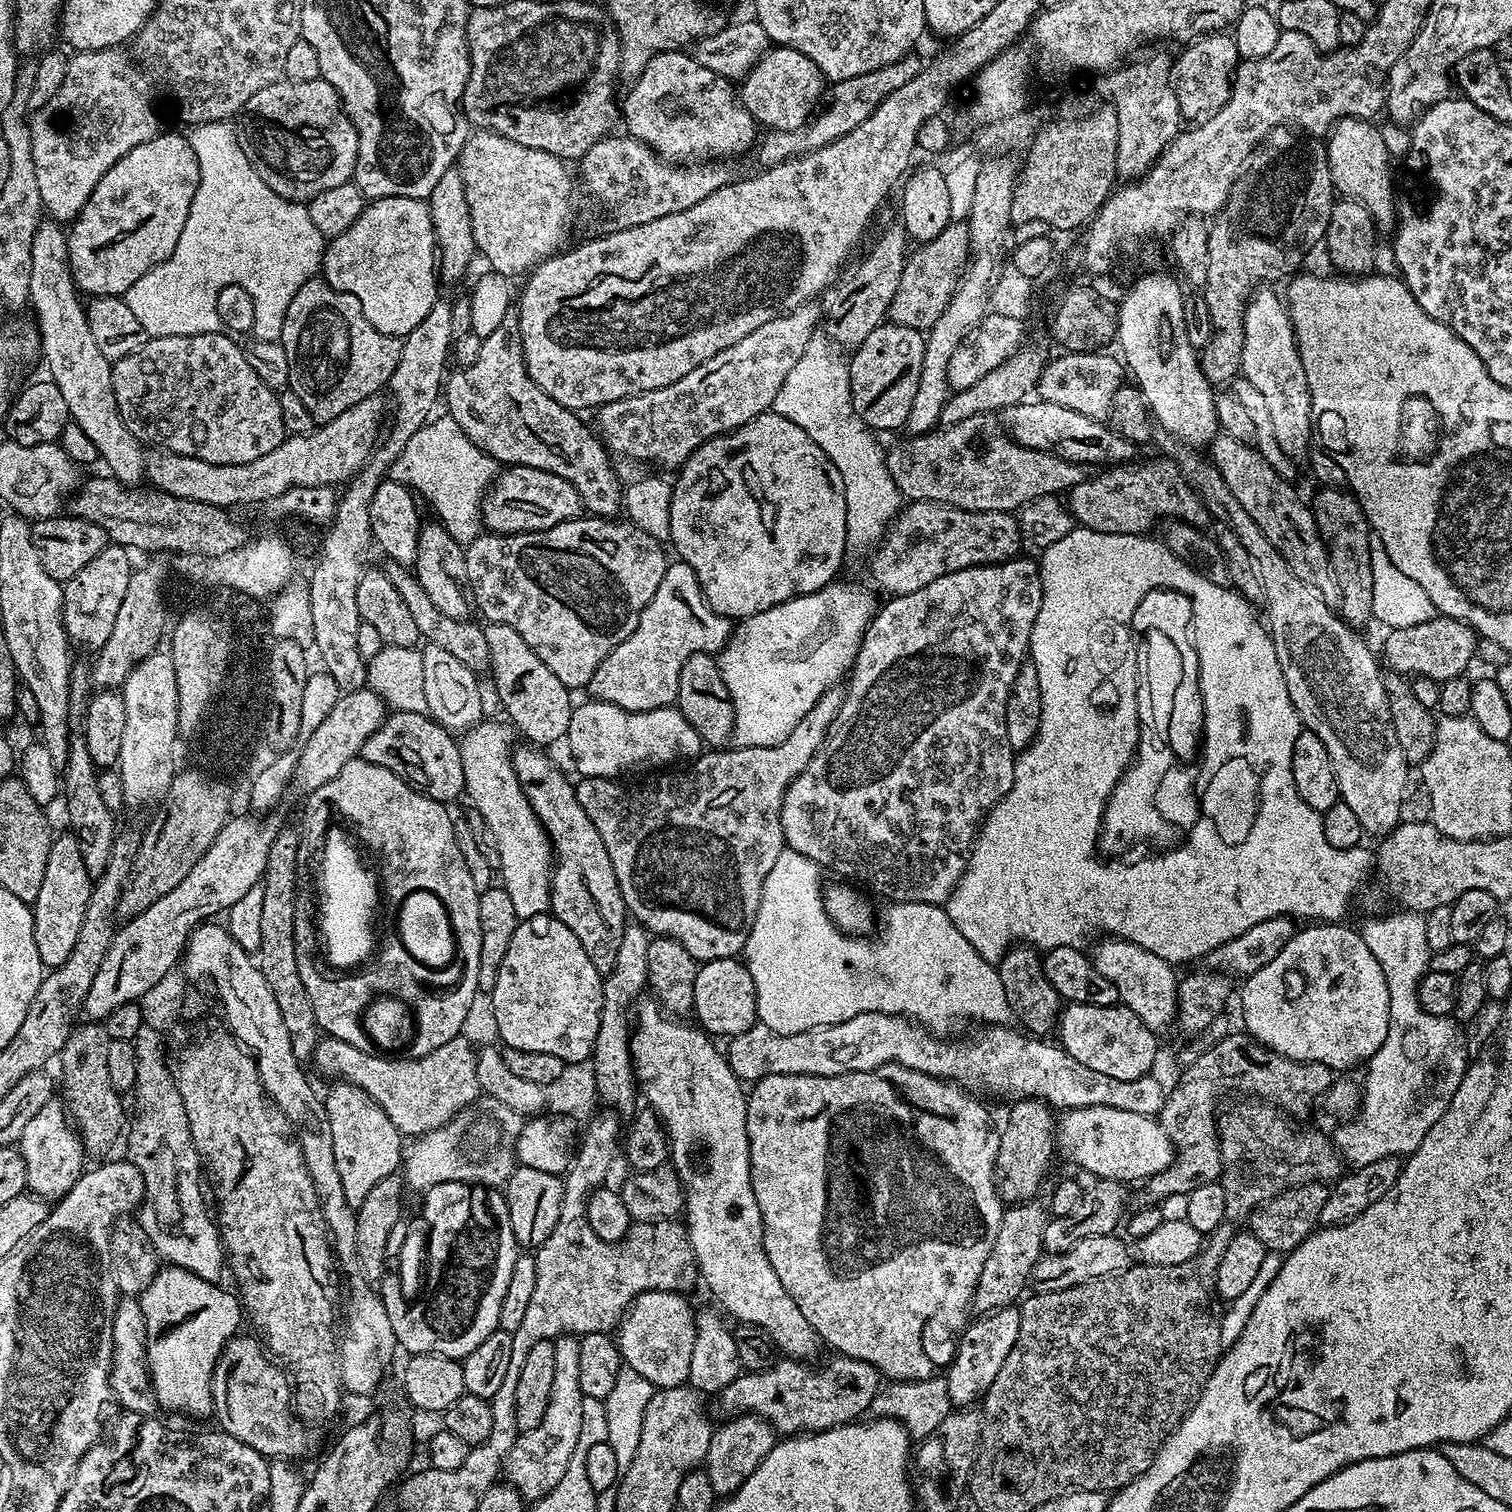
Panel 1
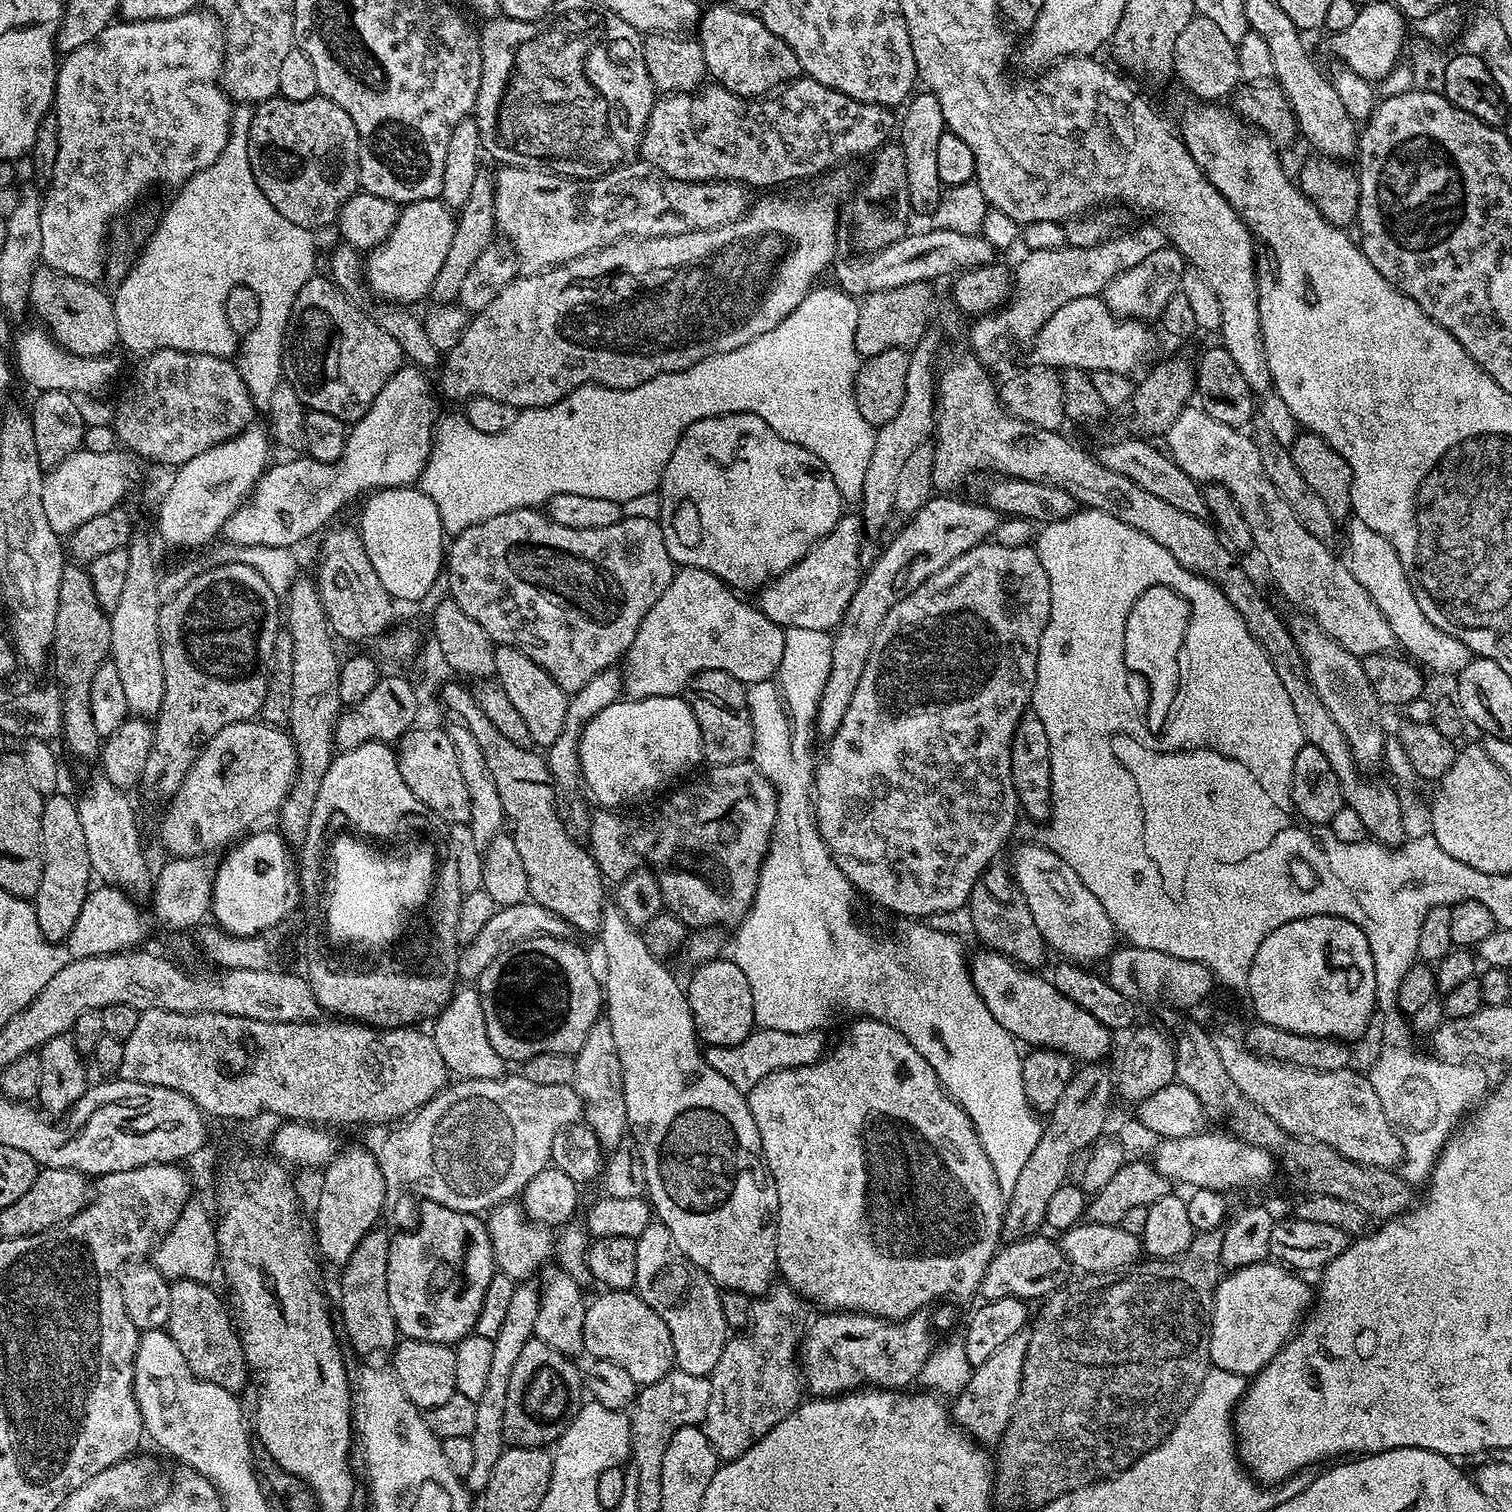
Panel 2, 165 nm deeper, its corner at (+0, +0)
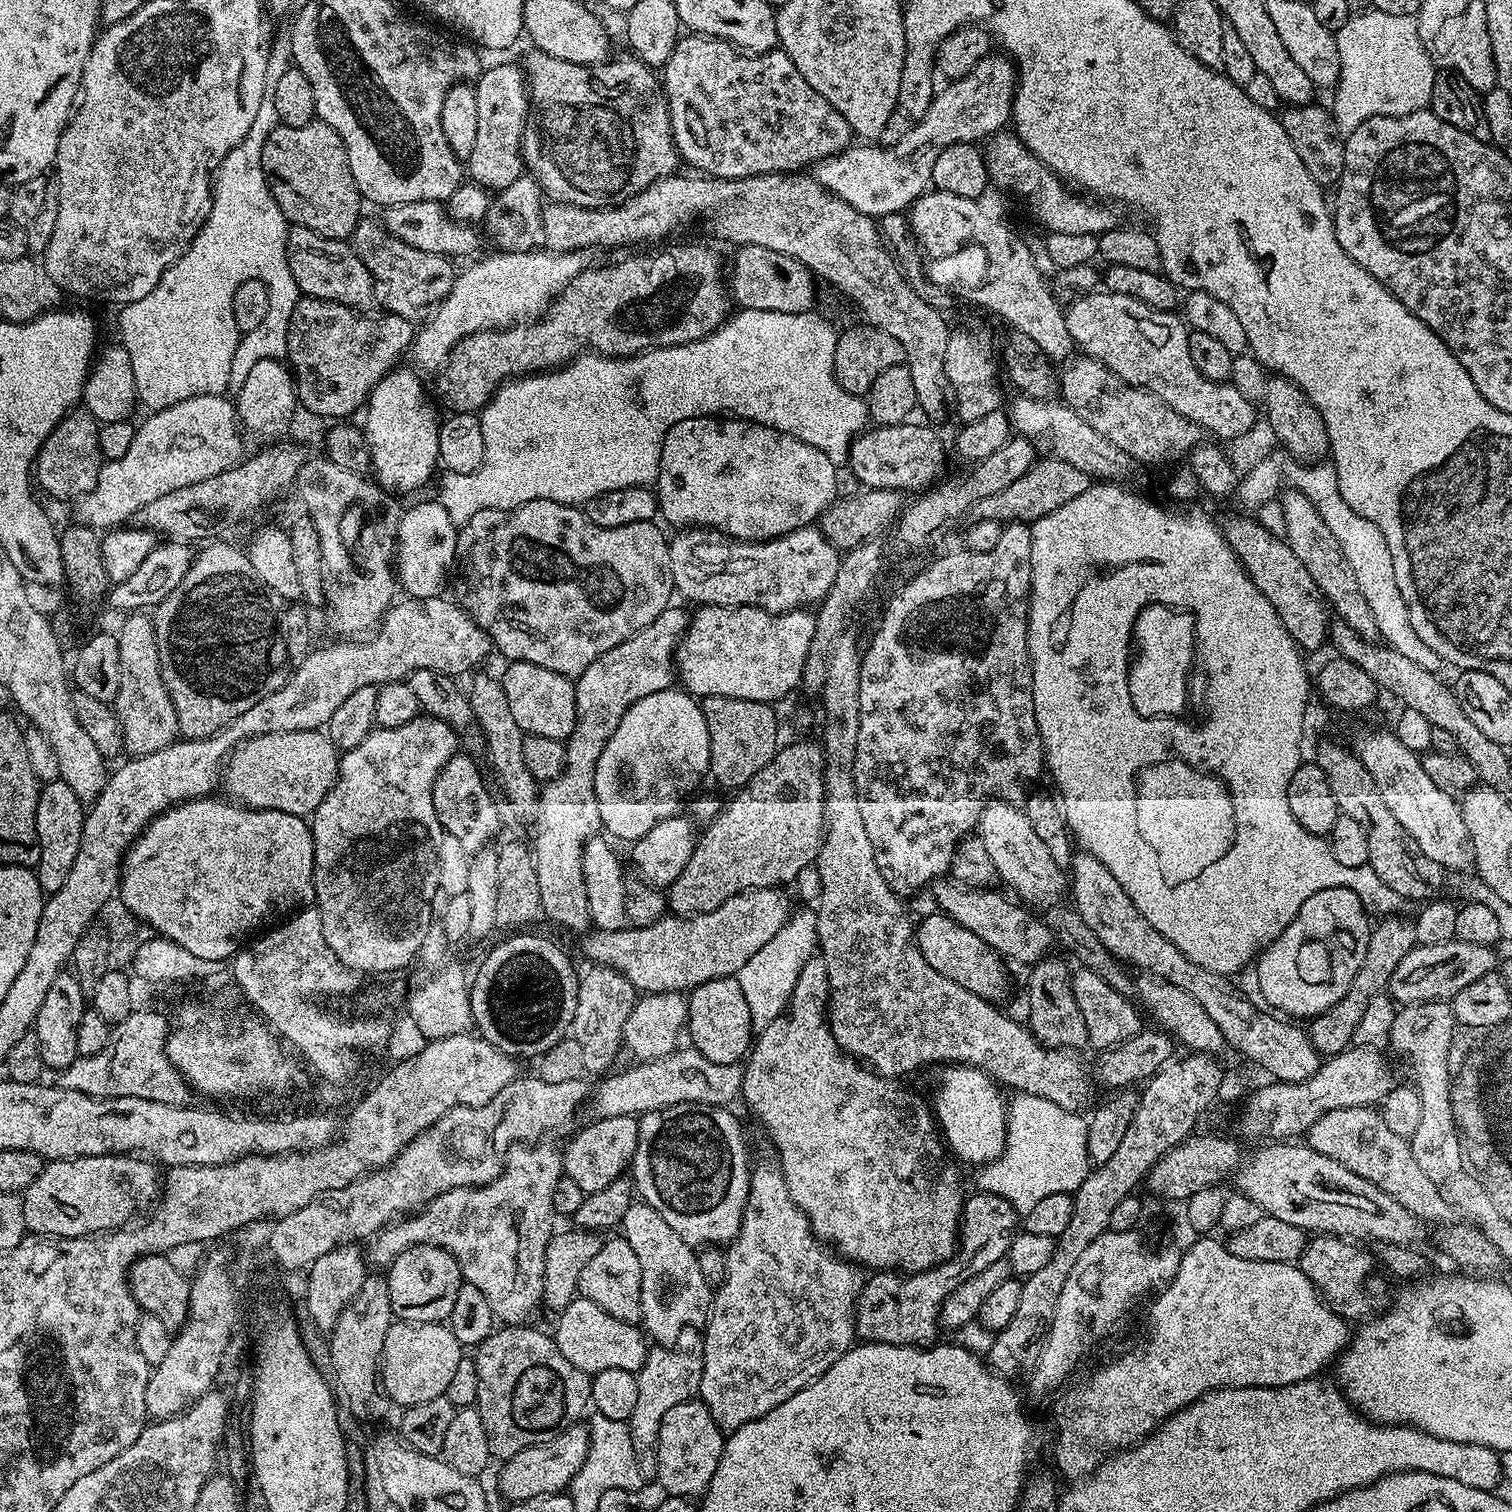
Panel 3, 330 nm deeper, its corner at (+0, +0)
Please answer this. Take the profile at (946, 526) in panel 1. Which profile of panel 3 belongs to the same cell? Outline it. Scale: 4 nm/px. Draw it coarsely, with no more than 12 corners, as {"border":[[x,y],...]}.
{"border":[[695,526],[668,545],[696,606],[819,605],[841,553],[816,526],[763,542]]}

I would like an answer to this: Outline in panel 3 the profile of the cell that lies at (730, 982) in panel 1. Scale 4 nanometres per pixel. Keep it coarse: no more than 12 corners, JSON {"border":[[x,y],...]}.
{"border":[[736,976],[687,997],[691,1047],[735,1064],[754,1043]]}

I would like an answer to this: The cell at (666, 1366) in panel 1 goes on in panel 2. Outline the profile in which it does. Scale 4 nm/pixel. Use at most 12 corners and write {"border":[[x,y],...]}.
{"border":[[635,1291],[584,1309],[584,1352],[638,1386],[673,1371],[666,1322]]}

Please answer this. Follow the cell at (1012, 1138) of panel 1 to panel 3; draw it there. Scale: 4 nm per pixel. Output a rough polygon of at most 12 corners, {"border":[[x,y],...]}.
{"border":[[1069,961],[1031,965],[1026,1024],[1047,1048],[1087,1049]]}

